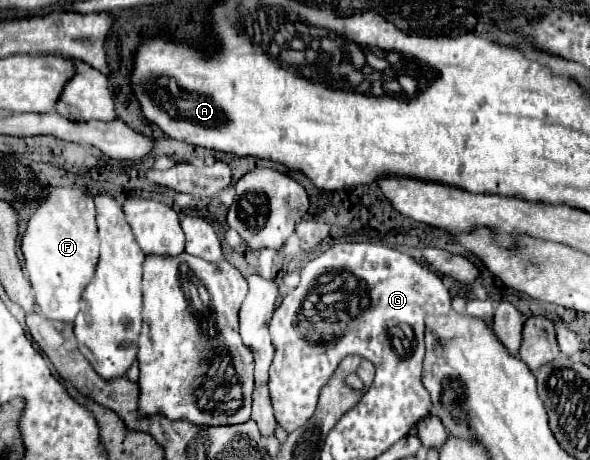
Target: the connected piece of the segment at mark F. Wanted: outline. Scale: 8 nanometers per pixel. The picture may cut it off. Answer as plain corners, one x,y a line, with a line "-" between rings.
53,188
29,220
21,250
41,314
49,320
73,324
81,308
81,292
97,270
99,238
91,198
85,198
85,194
75,188

